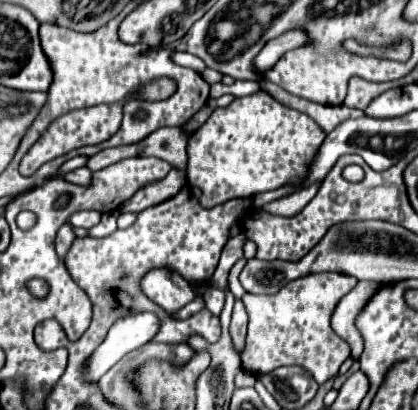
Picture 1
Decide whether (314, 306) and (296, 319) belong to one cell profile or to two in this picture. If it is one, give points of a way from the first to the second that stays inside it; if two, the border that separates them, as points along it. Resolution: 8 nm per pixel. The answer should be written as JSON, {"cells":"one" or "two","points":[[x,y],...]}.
{"cells":"one","points":[[305,314]]}

